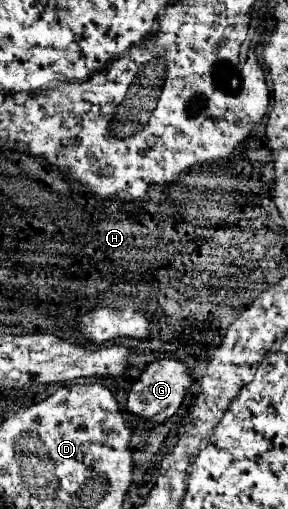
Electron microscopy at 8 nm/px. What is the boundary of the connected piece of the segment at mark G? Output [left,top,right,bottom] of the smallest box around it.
[128,358,192,426]

